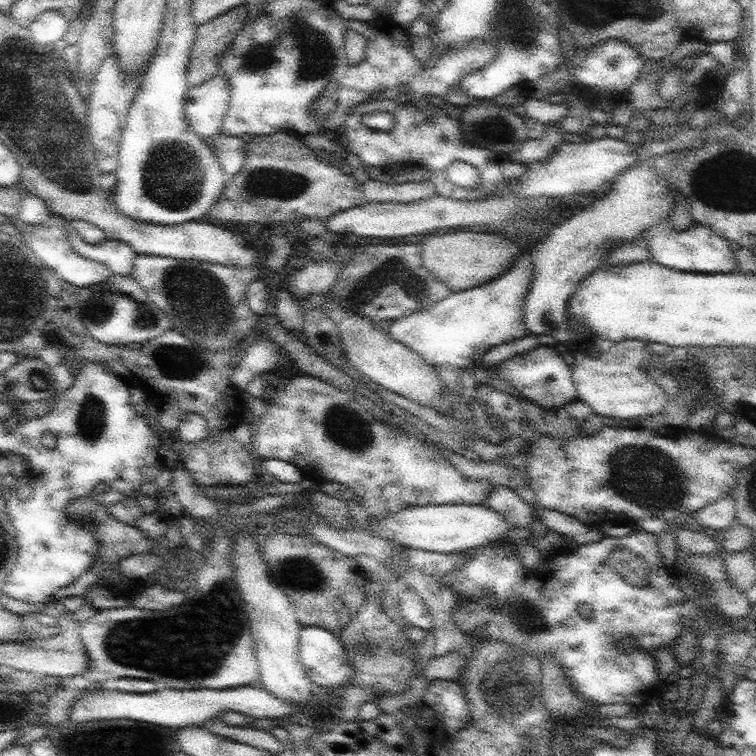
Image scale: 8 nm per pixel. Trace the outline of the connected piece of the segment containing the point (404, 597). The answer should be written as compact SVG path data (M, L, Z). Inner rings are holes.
M403 586L399 596L399 609L403 620L407 620L411 625L418 626L422 630L433 630L433 616L426 601L411 588Z

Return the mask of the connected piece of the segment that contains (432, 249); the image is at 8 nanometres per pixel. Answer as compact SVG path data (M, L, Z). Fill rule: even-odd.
M460 230L441 236L428 236L421 242L424 267L449 286L452 292L470 290L474 286L488 284L506 274L524 251L520 244L498 234Z

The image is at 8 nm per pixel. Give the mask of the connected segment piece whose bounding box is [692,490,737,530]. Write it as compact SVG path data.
M732 490L708 506L695 512L693 522L714 530L726 530L737 518L736 503Z

